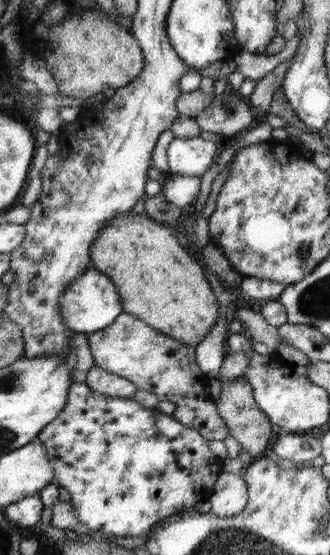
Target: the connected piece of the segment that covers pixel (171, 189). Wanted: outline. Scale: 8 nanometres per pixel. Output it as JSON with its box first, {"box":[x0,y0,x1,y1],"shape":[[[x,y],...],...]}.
{"box":[164,174,201,211],"shape":[[[173,174],[164,183],[164,195],[170,205],[184,211],[184,207],[194,204],[200,193],[201,176]]]}

